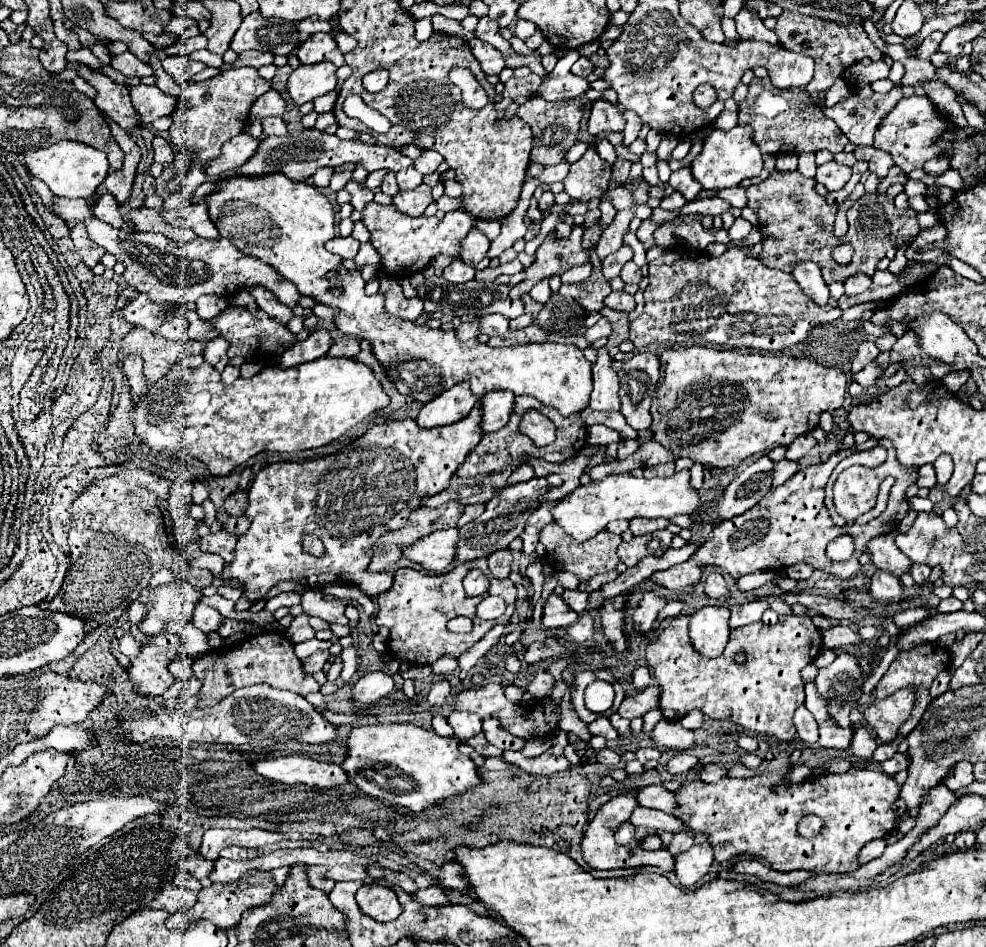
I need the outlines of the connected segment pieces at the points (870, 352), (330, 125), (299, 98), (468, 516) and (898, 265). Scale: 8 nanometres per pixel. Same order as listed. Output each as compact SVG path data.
M866 340L866 342L862 342L860 346L858 346L858 352L856 352L856 358L852 360L852 364L850 364L850 370L852 372L858 372L858 370L862 370L868 362L872 362L876 356L878 356L878 348L876 348L876 344L874 342L870 342L870 340Z
M324 112L324 114L318 114L318 120L316 120L314 128L322 130L322 132L328 132L328 134L334 134L336 128L338 128L338 122L336 122L332 112Z
M318 62L318 64L300 64L288 78L288 94L290 98L294 100L294 104L304 104L304 102L310 102L322 94L328 94L330 90L334 90L336 86L336 66L332 62Z
M482 504L467 505L466 510L464 510L464 516L458 520L458 528L464 526L464 524L468 524L468 522L474 520L476 516L480 516L482 512L484 512L484 506L482 506Z
M906 242L906 244L902 244L902 246L898 248L898 252L896 252L894 260L892 260L892 262L890 262L890 266L888 266L888 270L890 270L892 274L902 272L902 268L906 266L906 262L908 262L908 260L906 260L906 256L904 256L904 254L906 254L906 250L908 250L908 248L910 248L910 244L908 244L908 242Z

